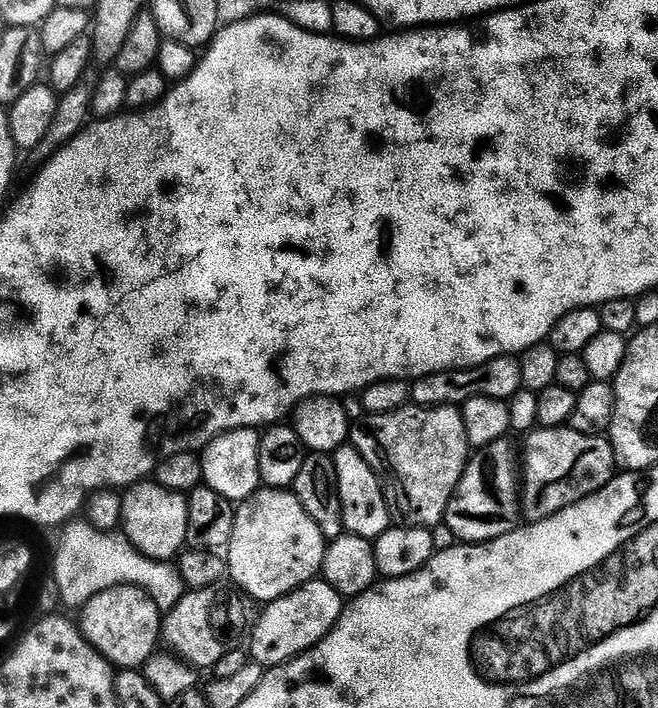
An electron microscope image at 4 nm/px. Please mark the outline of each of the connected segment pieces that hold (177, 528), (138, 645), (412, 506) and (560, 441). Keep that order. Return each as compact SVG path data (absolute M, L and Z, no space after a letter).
M141 482L132 485L122 496L123 535L144 556L151 560L172 562L184 551L187 540L188 501L181 493L166 490L155 482Z
M141 588L106 590L90 598L90 602L86 602L84 607L79 609L78 616L78 627L84 637L117 669L143 669L144 663L156 655L162 640L160 607Z
M409 403L390 414L371 417L370 423L376 431L376 440L384 451L390 467L396 471L396 480L408 499L408 516L418 528L433 528L444 523L444 515L450 506L450 498L462 478L470 459L470 449L466 438L466 426L462 426L460 408L444 404L440 408L421 408L419 404Z
M571 426L562 428L542 428L527 433L528 445L522 454L522 508L529 521L549 520L554 514L566 510L574 502L587 496L594 496L610 483L618 472L616 451L607 435L582 434Z

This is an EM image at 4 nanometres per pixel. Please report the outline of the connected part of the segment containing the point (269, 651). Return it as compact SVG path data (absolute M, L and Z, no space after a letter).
M322 578L306 582L290 594L263 605L264 613L257 620L255 617L251 625L247 651L251 659L266 670L286 664L296 656L309 652L315 644L320 644L322 638L326 638L326 634L338 622L345 607L345 597L340 596L338 590L334 590L334 586L330 586Z

